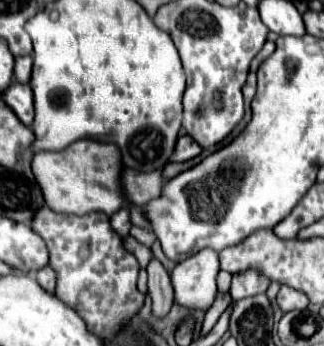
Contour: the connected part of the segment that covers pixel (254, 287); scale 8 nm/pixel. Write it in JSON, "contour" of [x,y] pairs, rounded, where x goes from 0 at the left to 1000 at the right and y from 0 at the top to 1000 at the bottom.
{"contour":[[[765,780],[765,786],[741,786],[741,792],[716,798],[707,847],[719,867],[735,870],[759,855],[821,844],[827,821],[833,821],[833,809],[821,798],[784,786],[784,780]]]}

